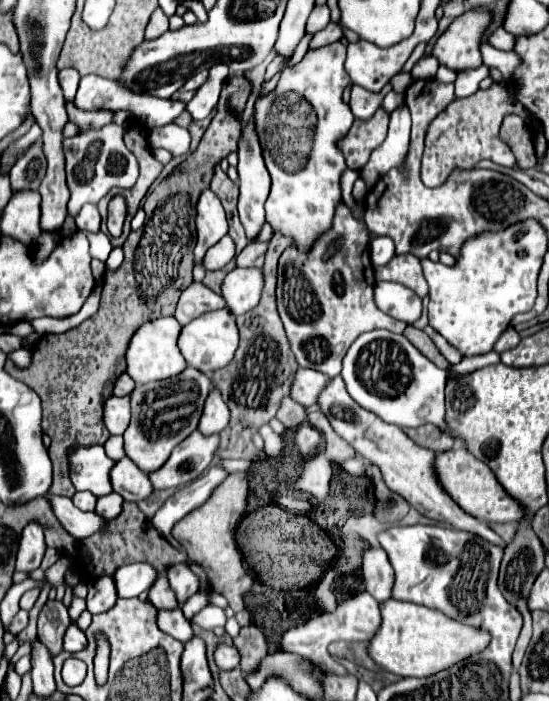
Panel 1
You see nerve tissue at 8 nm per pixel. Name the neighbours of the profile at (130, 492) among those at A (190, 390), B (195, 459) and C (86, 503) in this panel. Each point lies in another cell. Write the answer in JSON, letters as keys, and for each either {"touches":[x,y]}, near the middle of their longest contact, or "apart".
{"A":{"touches":[137,465]},"B":{"touches":[150,482]},"C":"apart"}

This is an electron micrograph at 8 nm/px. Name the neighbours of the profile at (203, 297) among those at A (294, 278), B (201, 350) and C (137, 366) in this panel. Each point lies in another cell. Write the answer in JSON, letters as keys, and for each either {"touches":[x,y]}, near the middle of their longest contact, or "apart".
{"A":"apart","B":{"touches":[202,314]},"C":{"touches":[177,320]}}

